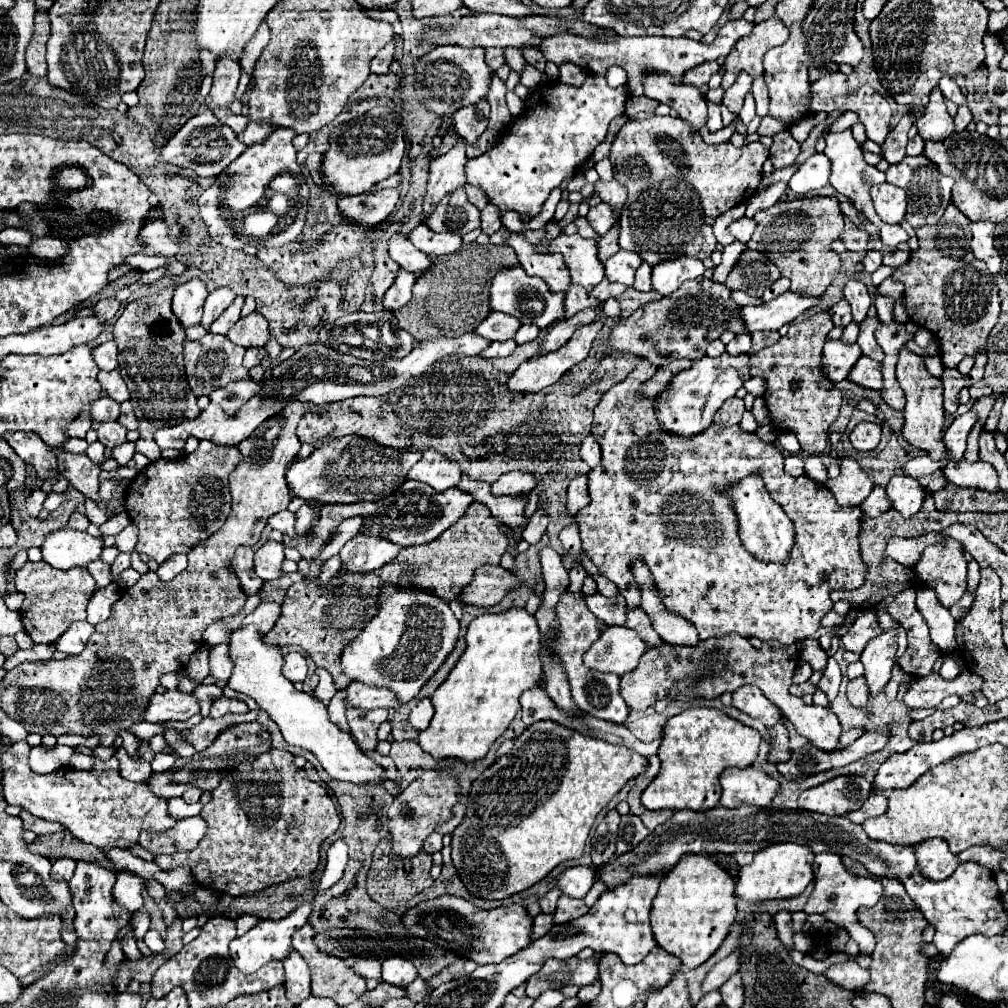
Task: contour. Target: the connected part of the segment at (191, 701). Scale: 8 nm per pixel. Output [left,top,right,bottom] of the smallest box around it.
[144,690,200,722]

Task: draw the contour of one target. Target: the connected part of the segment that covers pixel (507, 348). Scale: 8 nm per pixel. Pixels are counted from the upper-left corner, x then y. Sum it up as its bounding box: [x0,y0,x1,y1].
[480,340,516,358]

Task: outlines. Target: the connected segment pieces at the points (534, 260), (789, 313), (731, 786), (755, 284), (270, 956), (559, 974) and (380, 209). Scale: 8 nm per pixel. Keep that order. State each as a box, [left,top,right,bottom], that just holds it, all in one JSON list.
[[508,234,570,292],[740,292,818,332],[720,766,780,808],[726,250,780,296],[230,902,312,974],[526,956,600,998],[338,188,400,226]]

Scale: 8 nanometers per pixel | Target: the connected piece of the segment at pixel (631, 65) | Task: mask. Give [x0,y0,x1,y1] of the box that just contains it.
[542,18,754,96]

